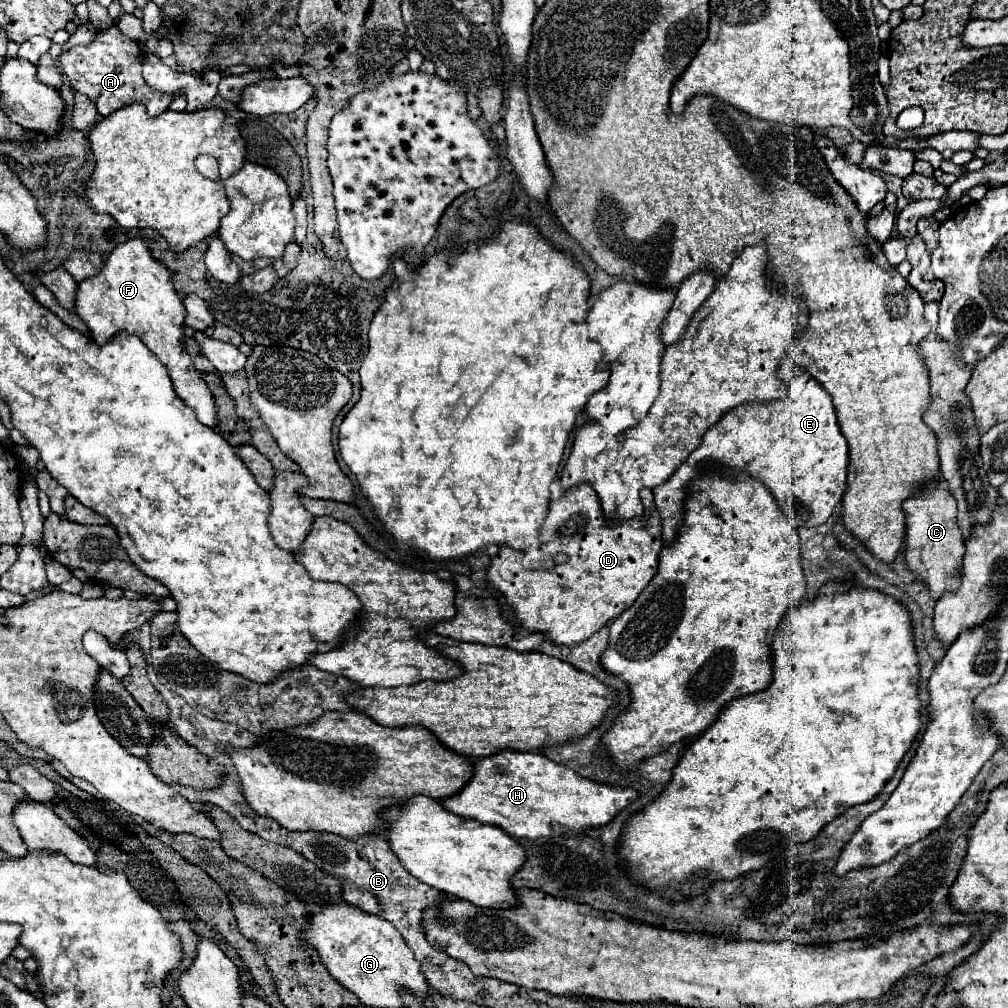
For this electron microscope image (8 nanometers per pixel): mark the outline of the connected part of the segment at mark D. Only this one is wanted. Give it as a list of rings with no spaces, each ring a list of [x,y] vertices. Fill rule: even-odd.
[[[588,484],[572,486],[558,500],[550,500],[548,516],[538,532],[538,542],[544,542],[544,544],[560,542],[558,546],[562,546],[562,552],[568,554],[568,562],[564,564],[554,564],[552,560],[548,560],[544,566],[528,570],[522,566],[524,552],[514,550],[510,546],[500,546],[498,554],[492,558],[488,578],[490,578],[490,584],[498,588],[506,596],[506,600],[514,606],[514,614],[526,630],[544,632],[556,644],[574,646],[588,640],[594,632],[606,626],[612,618],[616,618],[638,598],[642,588],[646,588],[648,582],[654,578],[658,568],[658,556],[664,546],[662,522],[654,506],[652,490],[650,488],[642,490],[640,500],[644,504],[644,514],[630,520],[616,520],[616,518],[604,516],[600,500],[592,490],[592,486]]]

